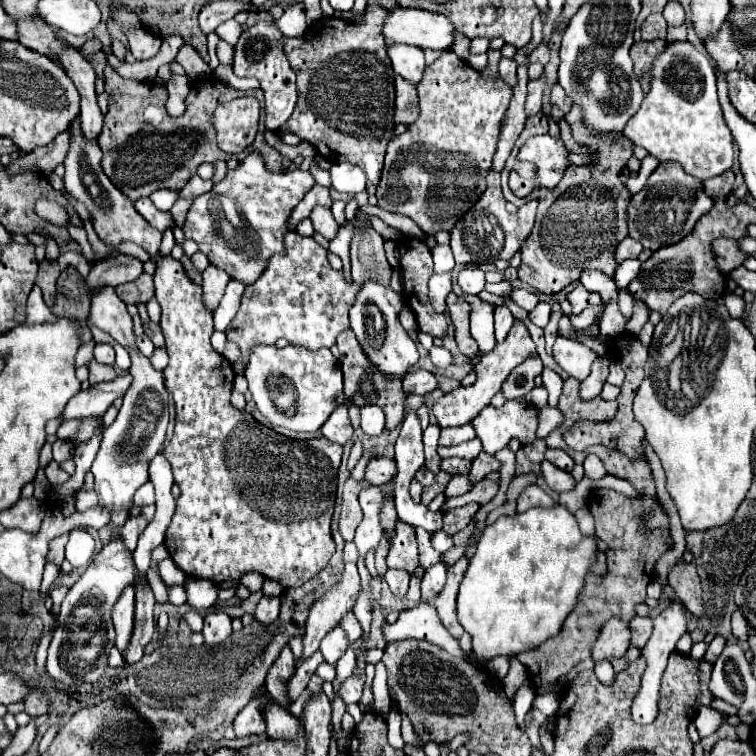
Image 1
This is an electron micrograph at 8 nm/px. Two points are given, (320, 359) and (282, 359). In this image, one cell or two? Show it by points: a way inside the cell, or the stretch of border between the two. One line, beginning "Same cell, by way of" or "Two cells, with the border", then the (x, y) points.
Same cell, by way of (310, 356)

